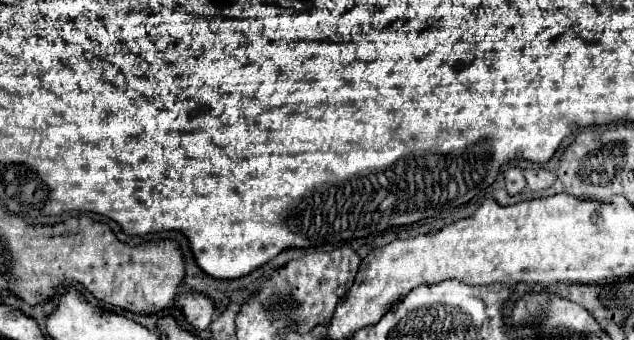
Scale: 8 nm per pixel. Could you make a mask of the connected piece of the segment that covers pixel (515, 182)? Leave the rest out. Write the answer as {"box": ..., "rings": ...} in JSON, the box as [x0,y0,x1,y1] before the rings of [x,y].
{"box":[505,167,525,195],"rings":[[[509,167],[505,169],[505,189],[509,195],[517,195],[523,191],[525,187],[525,177],[523,177],[523,169],[521,167]]]}

